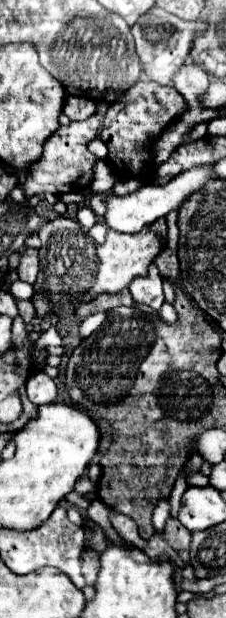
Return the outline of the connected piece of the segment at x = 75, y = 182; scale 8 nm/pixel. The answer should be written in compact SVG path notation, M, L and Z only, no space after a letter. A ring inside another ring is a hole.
M92 115L86 121L62 125L44 143L42 157L30 165L30 173L24 181L24 193L32 197L32 195L42 195L42 193L54 193L54 195L62 195L68 191L82 193L84 189L88 189L92 181L92 173L94 173L92 171L94 163L98 161L98 157L88 151L88 141L98 137L98 129L100 129L100 119L96 115Z

